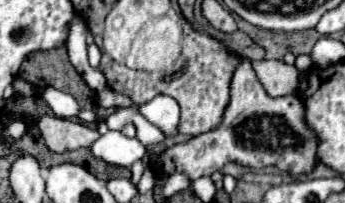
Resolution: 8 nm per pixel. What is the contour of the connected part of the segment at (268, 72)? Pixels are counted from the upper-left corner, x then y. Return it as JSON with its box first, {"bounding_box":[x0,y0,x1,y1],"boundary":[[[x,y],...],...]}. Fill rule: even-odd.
{"bounding_box":[251,60,297,96],"boundary":[[[261,60],[261,62],[251,62],[259,82],[267,90],[269,96],[287,96],[295,92],[297,86],[297,68],[287,66],[285,62],[279,60]]]}

